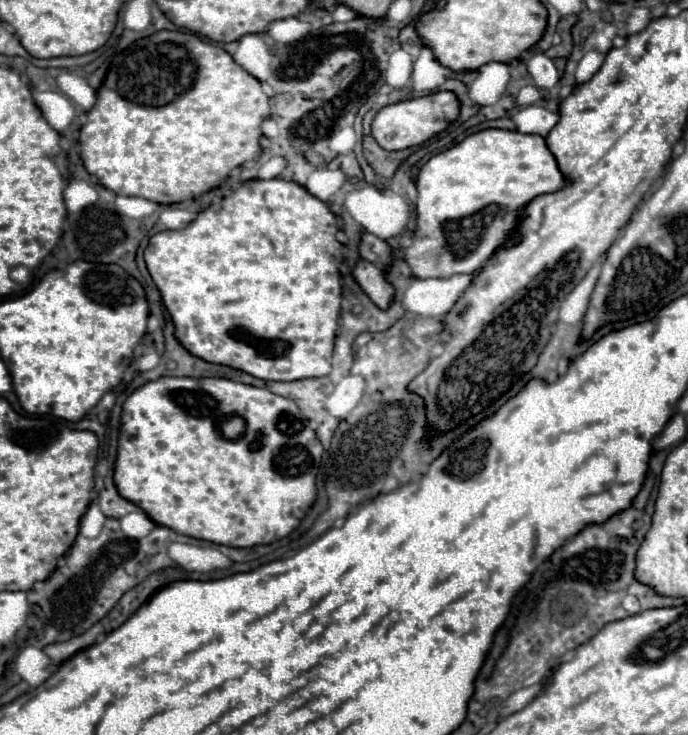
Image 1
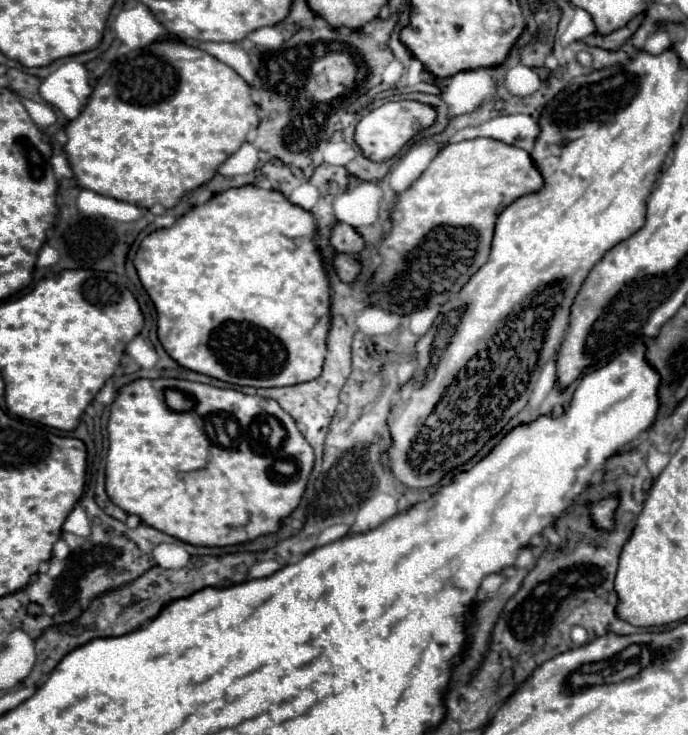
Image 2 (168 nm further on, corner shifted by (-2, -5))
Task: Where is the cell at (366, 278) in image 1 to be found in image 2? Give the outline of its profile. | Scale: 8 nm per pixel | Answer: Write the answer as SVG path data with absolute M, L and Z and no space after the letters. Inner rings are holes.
M336 253L332 265L334 265L336 275L344 283L352 283L358 277L358 273L360 273L360 263L352 255L348 255L348 253Z

